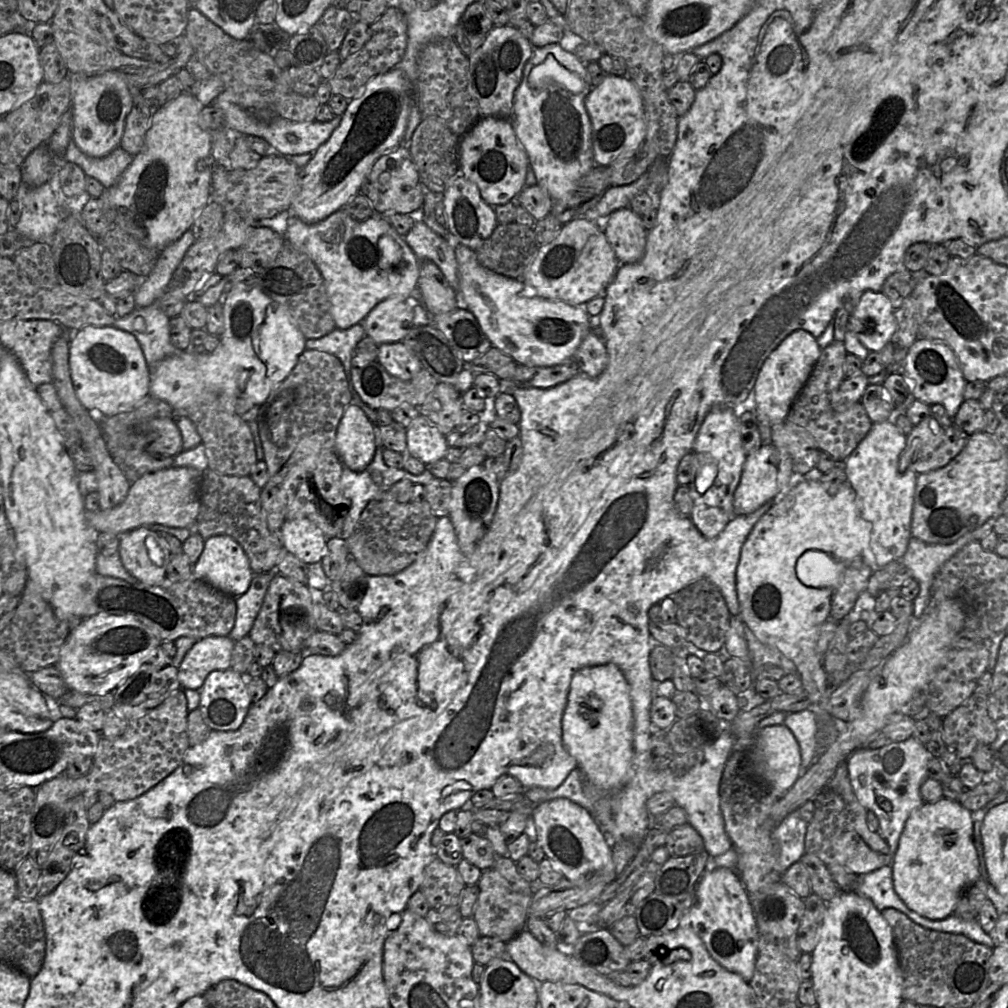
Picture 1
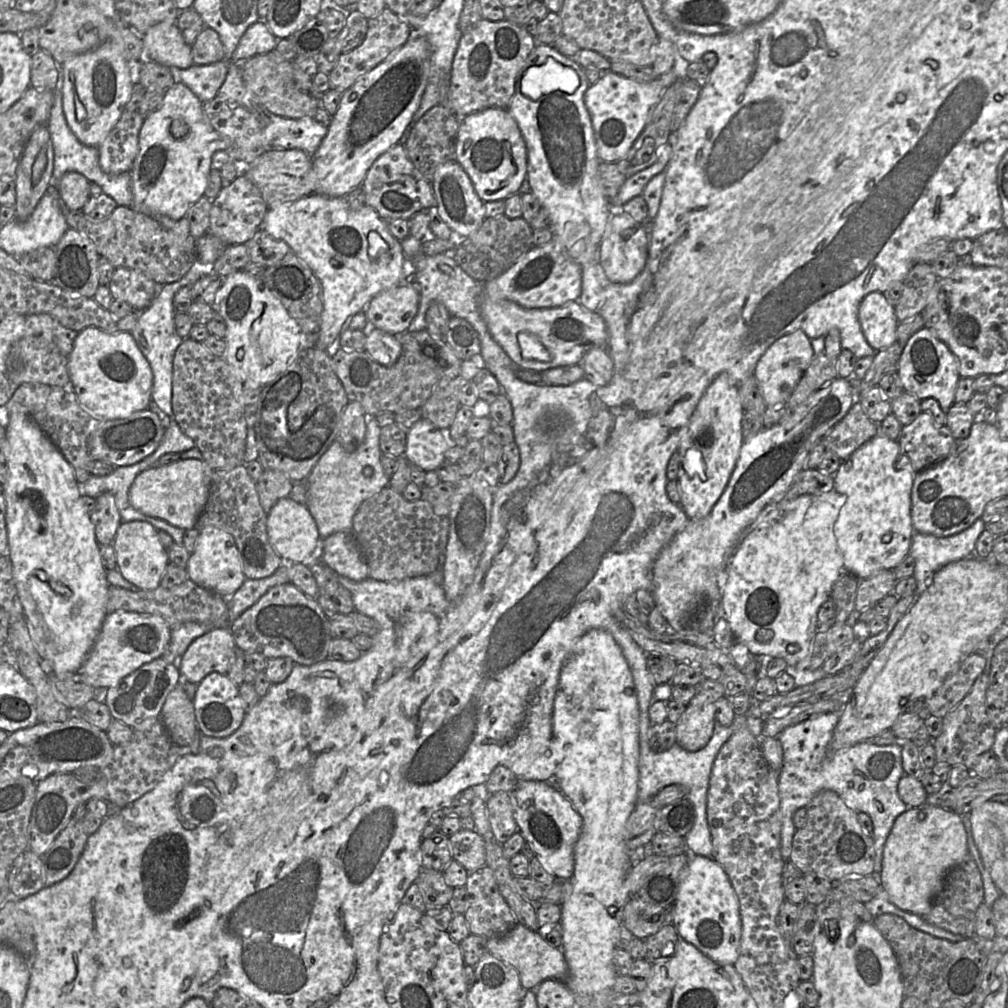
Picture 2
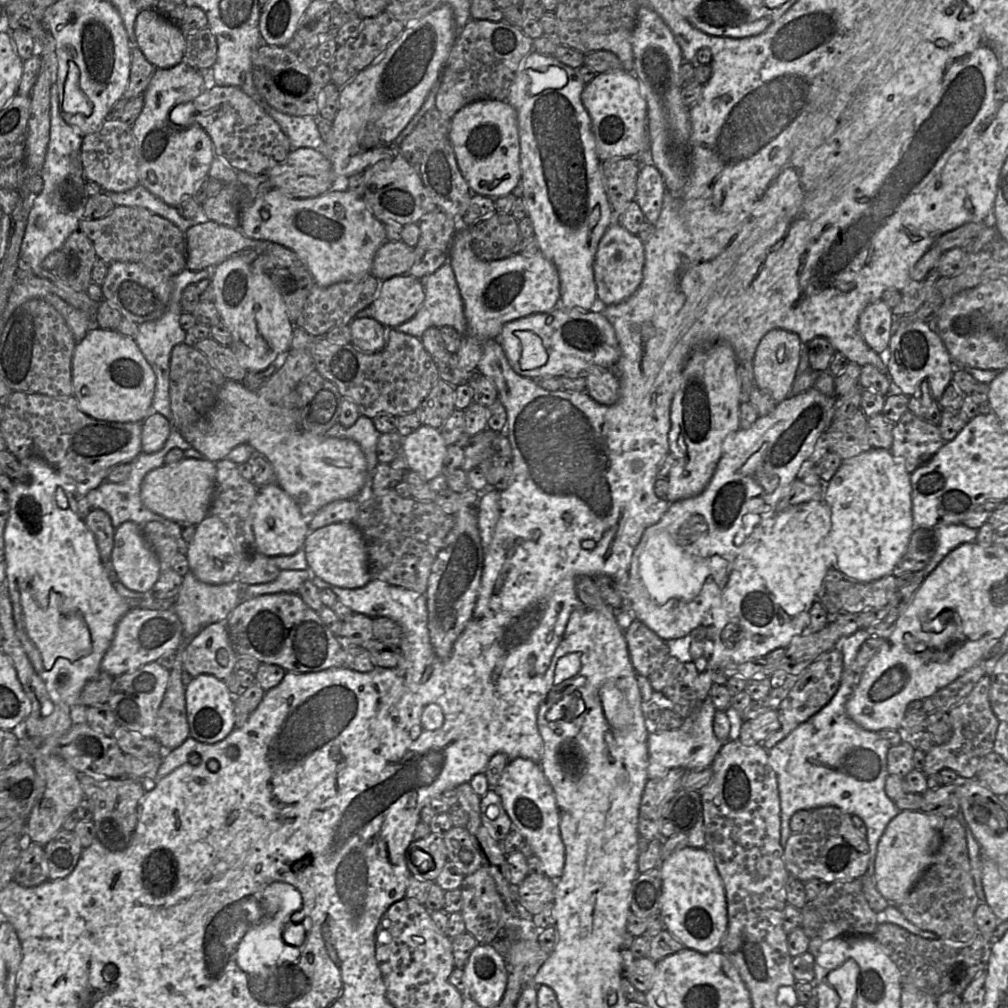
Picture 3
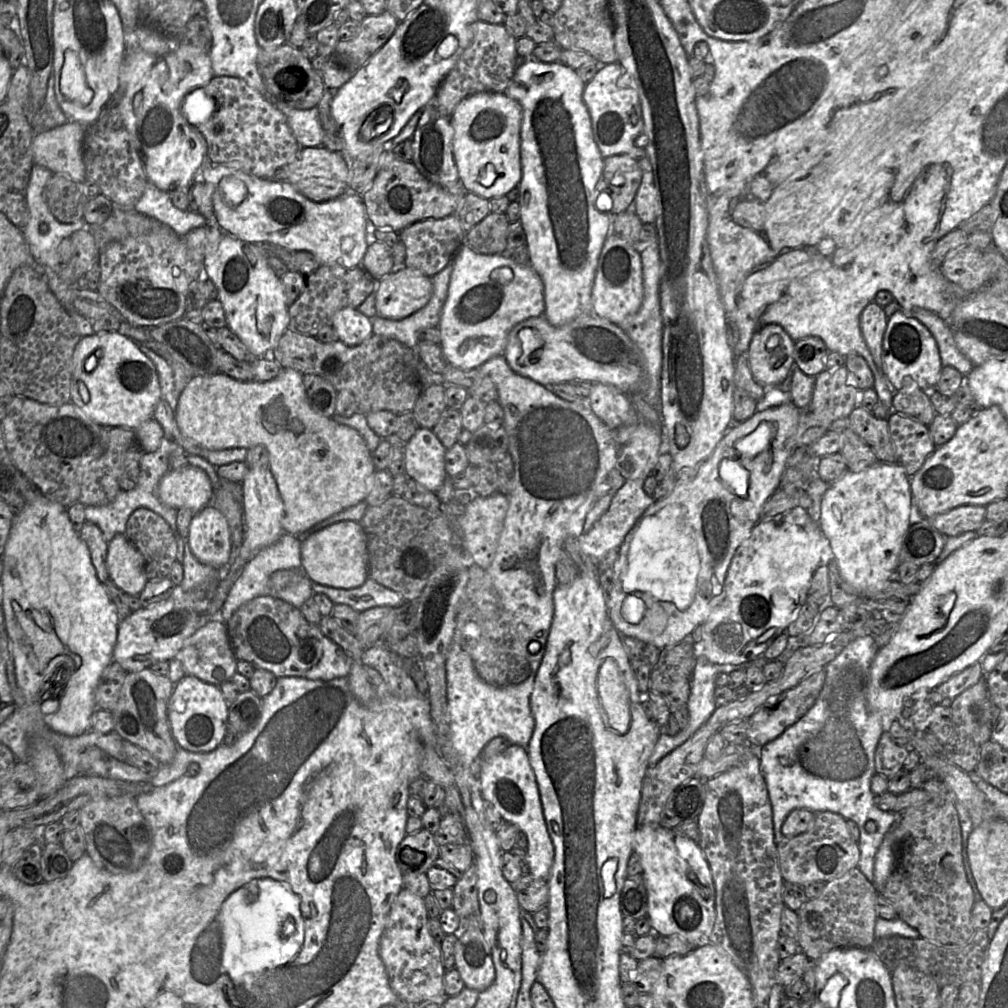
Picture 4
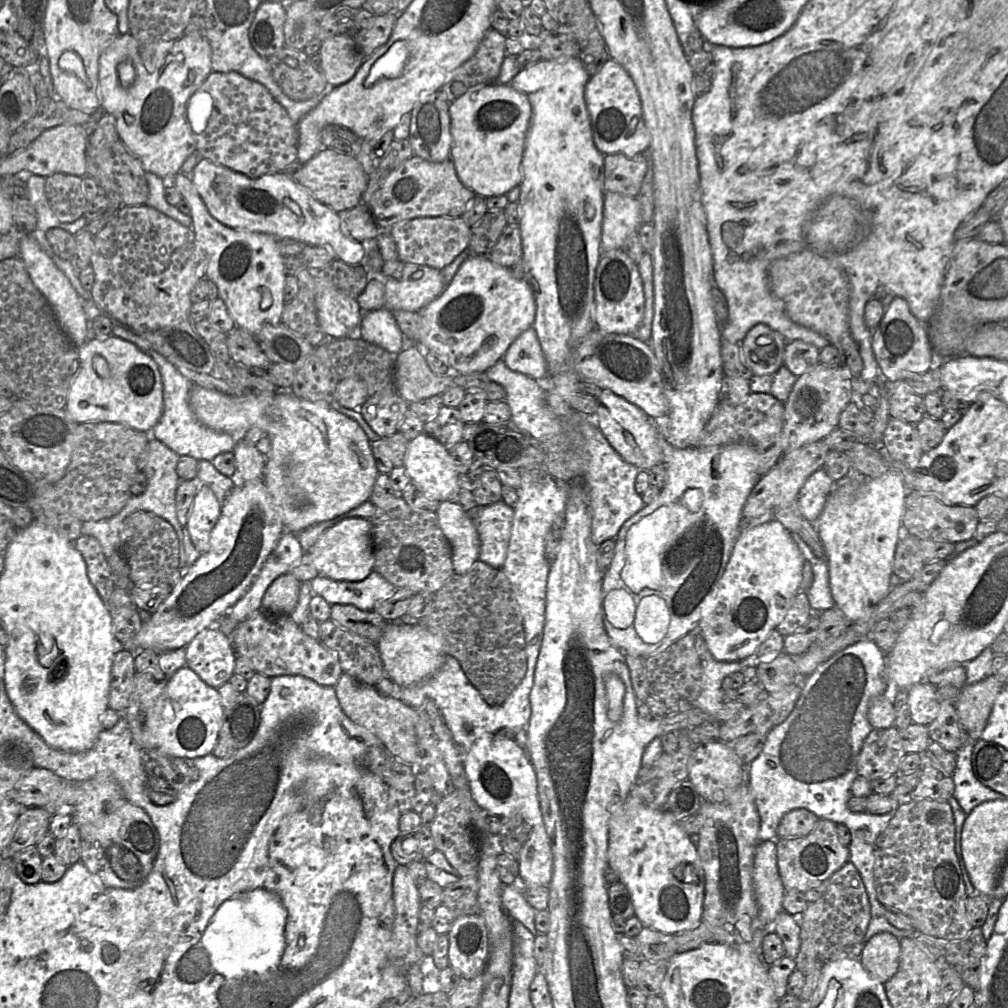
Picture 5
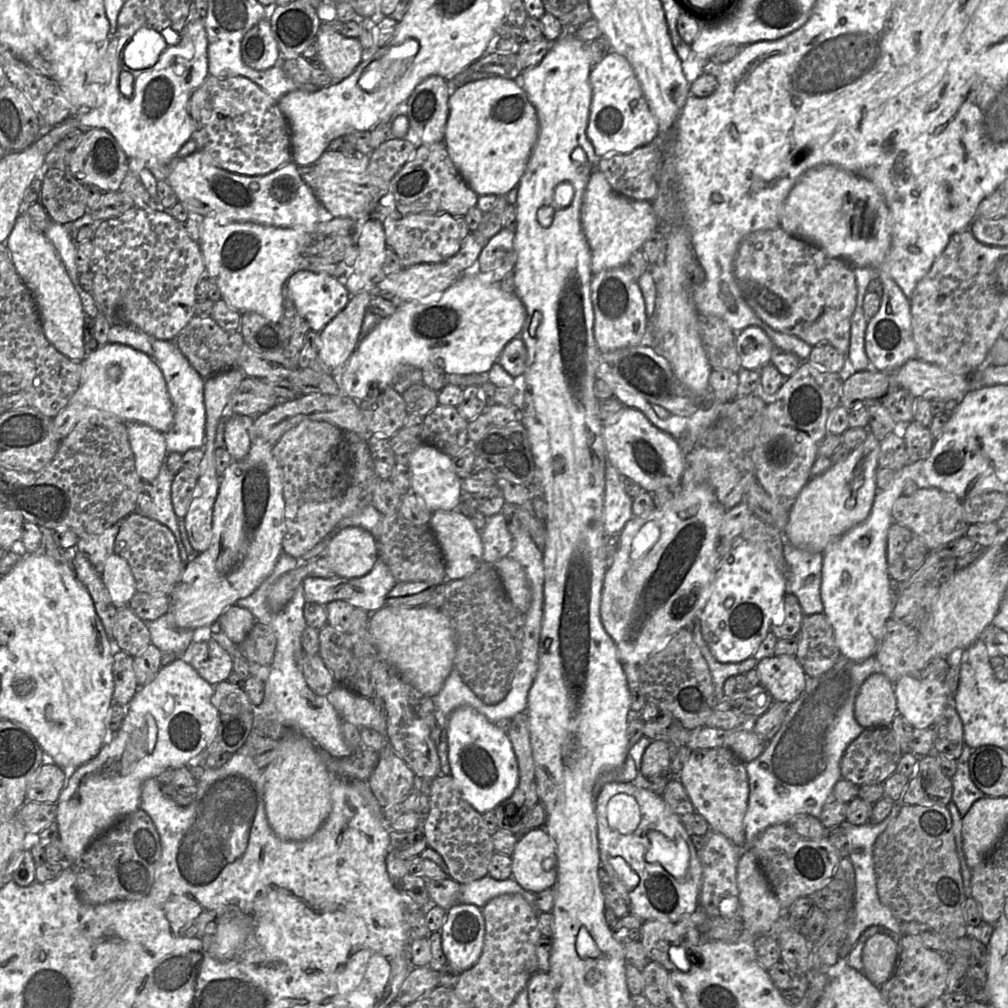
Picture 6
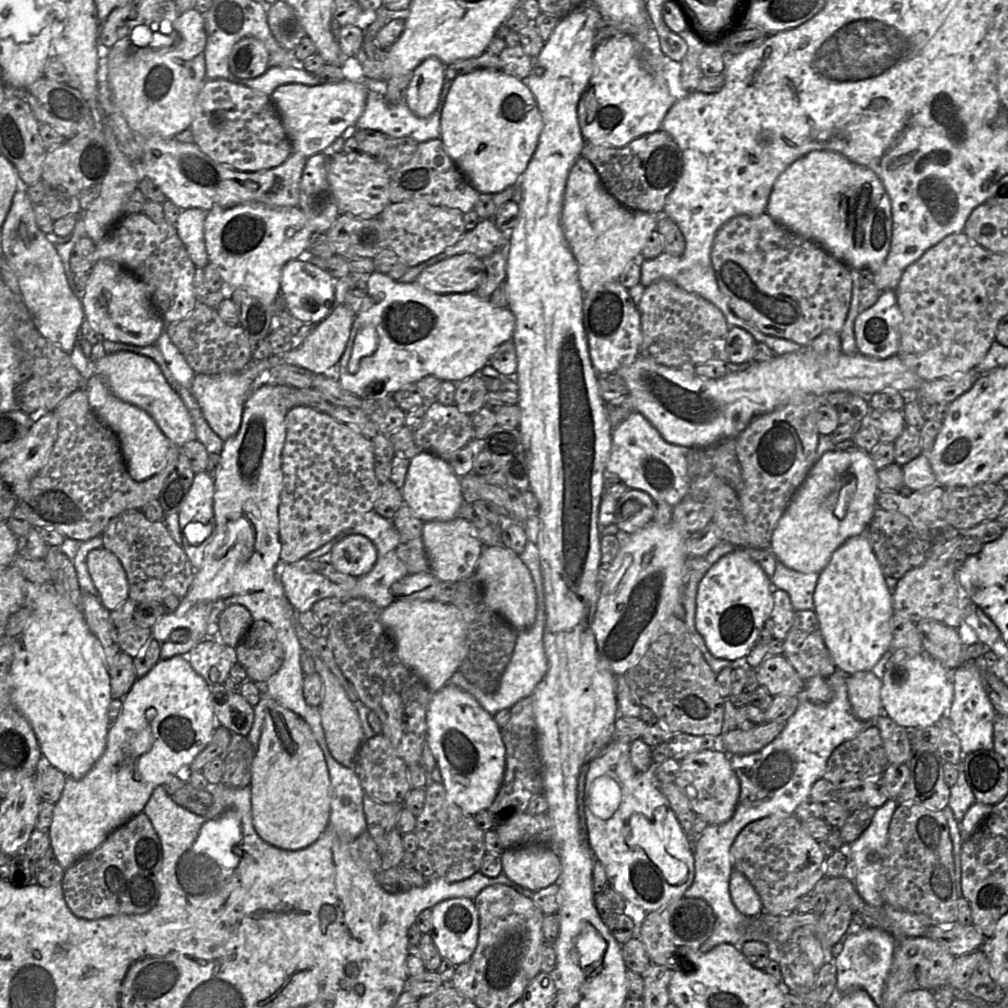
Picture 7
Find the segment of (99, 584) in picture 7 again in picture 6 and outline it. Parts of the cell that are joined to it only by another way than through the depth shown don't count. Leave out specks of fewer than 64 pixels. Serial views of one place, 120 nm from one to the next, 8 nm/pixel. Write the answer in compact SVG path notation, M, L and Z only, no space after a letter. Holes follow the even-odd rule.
M115 553L111 554L100 575L114 606L117 609L127 606L136 592L136 584L126 560Z

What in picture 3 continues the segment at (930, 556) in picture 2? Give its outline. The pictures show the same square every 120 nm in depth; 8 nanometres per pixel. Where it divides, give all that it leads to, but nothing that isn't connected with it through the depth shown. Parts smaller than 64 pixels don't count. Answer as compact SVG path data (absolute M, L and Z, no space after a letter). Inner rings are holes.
M963 524L938 526L933 529L938 540L937 550L929 564L922 571L915 572L924 578L928 577L952 550L964 543L974 542L977 537L976 529Z

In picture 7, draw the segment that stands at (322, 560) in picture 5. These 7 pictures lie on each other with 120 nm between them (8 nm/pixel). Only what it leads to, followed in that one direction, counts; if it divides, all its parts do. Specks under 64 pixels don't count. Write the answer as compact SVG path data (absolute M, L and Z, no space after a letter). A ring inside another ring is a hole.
M353 534L338 542L330 551L331 564L339 572L361 577L369 573L377 561L374 543L364 535Z

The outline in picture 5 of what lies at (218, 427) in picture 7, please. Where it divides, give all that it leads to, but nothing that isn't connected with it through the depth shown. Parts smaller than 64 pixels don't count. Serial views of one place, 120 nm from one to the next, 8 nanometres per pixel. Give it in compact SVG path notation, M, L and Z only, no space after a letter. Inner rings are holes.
M243 437L237 442L232 451L236 472L230 478L235 481L236 486L244 482L264 481L266 457L260 451L248 443Z

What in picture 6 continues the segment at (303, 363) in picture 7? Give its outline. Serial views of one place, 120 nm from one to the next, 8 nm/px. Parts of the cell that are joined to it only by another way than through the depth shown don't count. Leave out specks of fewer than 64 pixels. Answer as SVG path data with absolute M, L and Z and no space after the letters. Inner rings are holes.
M380 272L365 289L351 295L341 310L319 333L319 358L332 371L340 371L355 351L367 307L373 295L378 295L378 285L386 277Z

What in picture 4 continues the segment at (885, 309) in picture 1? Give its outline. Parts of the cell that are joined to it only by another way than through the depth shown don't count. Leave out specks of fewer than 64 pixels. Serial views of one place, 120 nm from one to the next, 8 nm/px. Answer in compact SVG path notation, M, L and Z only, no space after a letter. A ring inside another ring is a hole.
M875 301L870 302L860 316L860 329L872 358L883 373L882 341L887 326L887 316L884 309Z

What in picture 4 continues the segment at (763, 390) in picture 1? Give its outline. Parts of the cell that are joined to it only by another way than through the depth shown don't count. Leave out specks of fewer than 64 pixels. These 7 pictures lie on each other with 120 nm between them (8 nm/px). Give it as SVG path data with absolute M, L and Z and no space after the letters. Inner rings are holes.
M767 324L752 337L746 353L752 375L763 387L783 382L794 364L795 341L778 324Z

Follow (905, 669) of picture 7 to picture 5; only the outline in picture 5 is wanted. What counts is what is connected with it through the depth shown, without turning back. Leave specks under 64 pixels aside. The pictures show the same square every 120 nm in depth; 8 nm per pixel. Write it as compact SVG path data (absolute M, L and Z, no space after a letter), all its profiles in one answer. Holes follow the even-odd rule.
M920 682L907 689L913 723L929 726L935 720L940 710L936 691L937 687L928 682Z

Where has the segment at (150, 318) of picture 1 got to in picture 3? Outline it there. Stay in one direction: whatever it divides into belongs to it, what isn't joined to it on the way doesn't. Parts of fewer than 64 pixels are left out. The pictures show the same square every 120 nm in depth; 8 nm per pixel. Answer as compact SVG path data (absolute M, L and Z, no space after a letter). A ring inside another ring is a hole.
M189 269L182 270L173 279L173 289L170 297L169 308L162 317L157 320L144 322L138 325L138 334L135 338L139 349L143 356L150 364L156 377L155 391L152 399L152 408L156 413L163 415L169 422L172 423L173 415L170 405L170 355L172 349L183 342L187 342L187 332L181 328L180 315L181 309L181 296L183 290L190 284L197 284L205 278L211 279L211 269L204 269L193 271Z

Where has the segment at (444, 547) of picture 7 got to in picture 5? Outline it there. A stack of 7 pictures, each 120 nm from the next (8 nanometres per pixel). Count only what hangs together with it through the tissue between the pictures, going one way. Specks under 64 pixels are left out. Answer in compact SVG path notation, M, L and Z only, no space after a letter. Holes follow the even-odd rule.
M456 500L441 502L436 515L452 549L454 573L466 573L479 559L480 552L480 539L473 521Z

